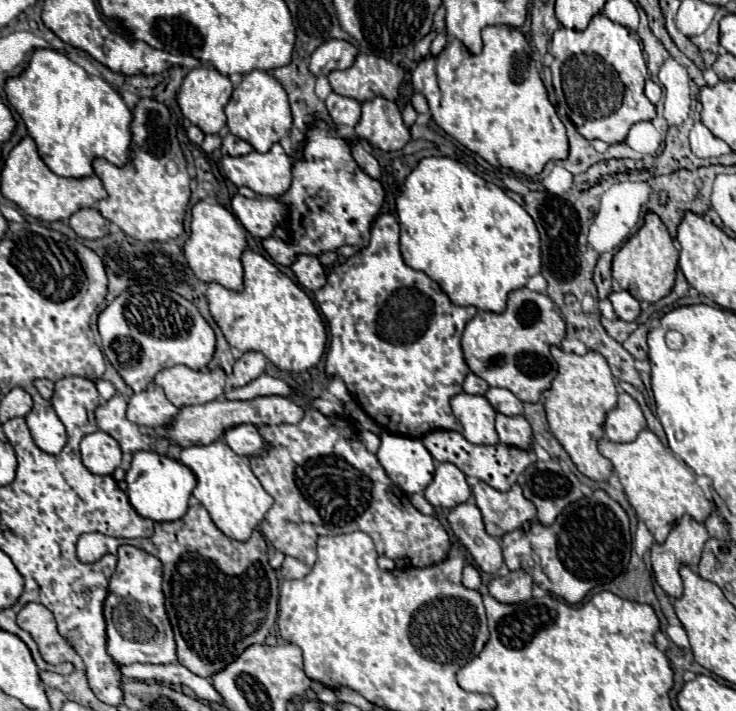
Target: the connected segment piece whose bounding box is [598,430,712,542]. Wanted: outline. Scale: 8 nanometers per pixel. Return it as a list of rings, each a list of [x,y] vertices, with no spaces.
[[[642,430],[632,442],[612,442],[600,438],[598,448],[612,462],[628,502],[636,510],[638,518],[644,520],[648,530],[654,534],[656,542],[666,540],[668,532],[682,514],[690,514],[694,520],[704,522],[712,512],[712,502],[696,484],[692,468],[688,468],[684,460],[676,458],[652,430]]]

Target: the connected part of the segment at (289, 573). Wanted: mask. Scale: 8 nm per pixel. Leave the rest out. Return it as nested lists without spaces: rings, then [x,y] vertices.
[[[288,556],[288,558],[284,560],[282,568],[280,568],[280,572],[282,572],[284,578],[304,578],[310,570],[312,570],[312,568],[310,568],[308,564],[304,564],[304,562],[300,562],[300,560],[292,558],[292,556]]]

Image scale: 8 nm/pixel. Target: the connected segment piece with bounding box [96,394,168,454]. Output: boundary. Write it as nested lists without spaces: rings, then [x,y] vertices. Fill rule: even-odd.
[[[114,394],[110,400],[100,404],[96,408],[96,424],[100,430],[108,432],[124,452],[138,452],[138,450],[150,450],[152,444],[156,444],[158,454],[166,454],[168,440],[158,436],[152,428],[132,424],[126,418],[126,400],[120,394]]]

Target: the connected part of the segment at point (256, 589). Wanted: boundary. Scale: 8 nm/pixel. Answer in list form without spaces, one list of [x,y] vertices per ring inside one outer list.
[[[196,502],[174,522],[156,522],[152,538],[112,538],[98,532],[82,534],[76,544],[82,562],[96,562],[104,552],[116,554],[118,546],[132,544],[156,558],[164,566],[166,608],[172,620],[178,660],[198,676],[212,676],[230,664],[250,644],[264,642],[276,622],[278,578],[268,564],[268,544],[256,530],[246,542],[222,534],[210,520],[206,508]]]

